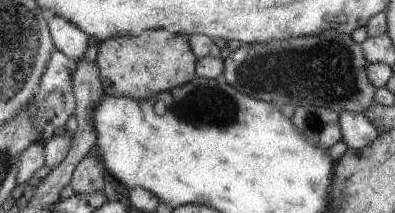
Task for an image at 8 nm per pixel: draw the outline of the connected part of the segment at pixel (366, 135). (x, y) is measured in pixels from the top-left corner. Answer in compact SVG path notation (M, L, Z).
M340 112L341 140L350 149L367 146L378 137L378 129L361 112Z

